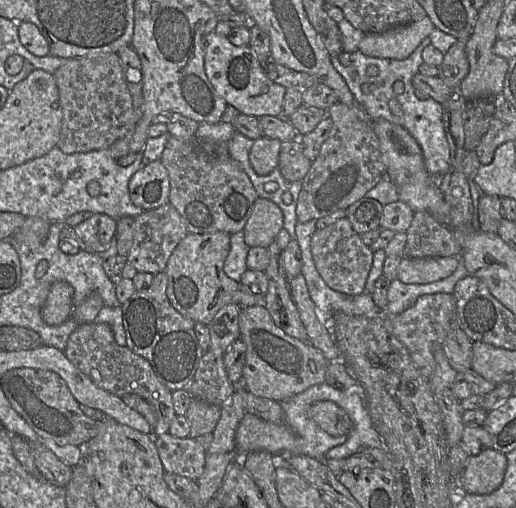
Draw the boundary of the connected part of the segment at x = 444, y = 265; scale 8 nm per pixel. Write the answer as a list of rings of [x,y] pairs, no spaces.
[[[402,257],[397,279],[404,284],[429,284],[450,276],[458,263],[458,257],[414,259]]]

